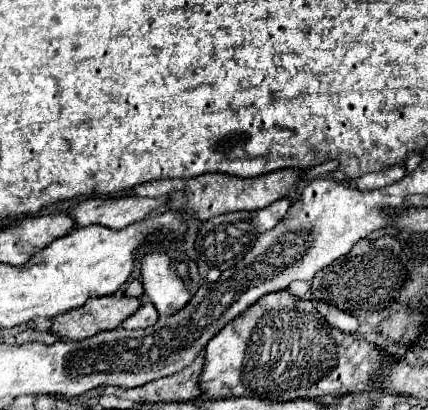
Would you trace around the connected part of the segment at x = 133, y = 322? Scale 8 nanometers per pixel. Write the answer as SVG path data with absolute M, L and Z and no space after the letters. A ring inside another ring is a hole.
M144 300L140 310L122 322L122 328L126 328L126 330L140 330L140 328L152 326L156 320L158 320L158 312L156 312L154 304Z

